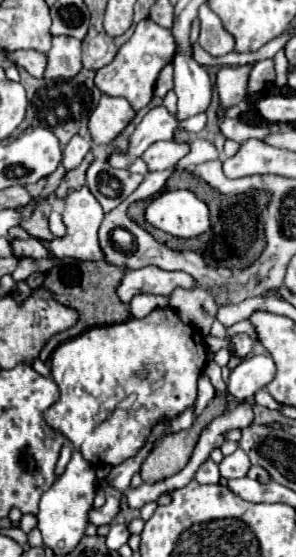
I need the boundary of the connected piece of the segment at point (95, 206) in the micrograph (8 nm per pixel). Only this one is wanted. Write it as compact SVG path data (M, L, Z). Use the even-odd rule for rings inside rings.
M88 186L72 190L66 196L66 206L62 216L68 234L64 238L54 238L52 242L48 242L48 246L52 246L56 254L68 254L70 258L102 260L98 228L104 218L104 212L100 202L88 190Z

